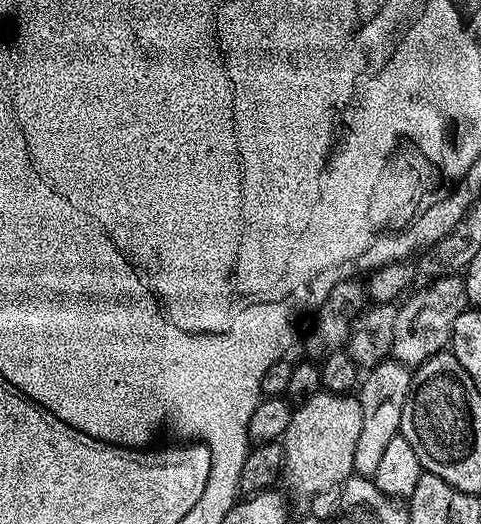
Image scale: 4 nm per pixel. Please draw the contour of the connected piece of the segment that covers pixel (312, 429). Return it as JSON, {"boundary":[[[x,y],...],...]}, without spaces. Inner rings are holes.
{"boundary":[[[320,389],[291,412],[283,438],[283,475],[295,491],[327,491],[352,478],[353,453],[361,433],[361,405],[354,394],[334,395]]]}

